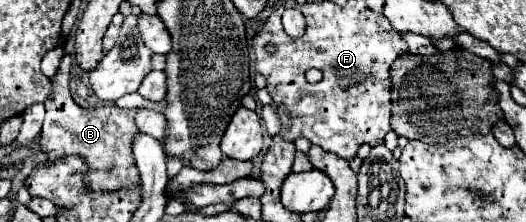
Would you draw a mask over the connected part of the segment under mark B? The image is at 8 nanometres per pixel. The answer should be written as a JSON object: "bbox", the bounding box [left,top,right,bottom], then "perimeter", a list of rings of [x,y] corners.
{"bbox":[39,53,141,193],"perimeter":[[[65,53],[57,75],[51,79],[53,93],[45,101],[47,115],[39,139],[41,153],[45,153],[49,163],[67,155],[79,155],[87,165],[87,171],[83,175],[83,185],[87,191],[113,193],[141,187],[139,171],[135,167],[131,151],[133,139],[135,135],[139,135],[139,129],[135,125],[135,115],[139,109],[119,109],[115,105],[105,105],[97,109],[79,107],[69,95],[70,69],[71,55]]]}

